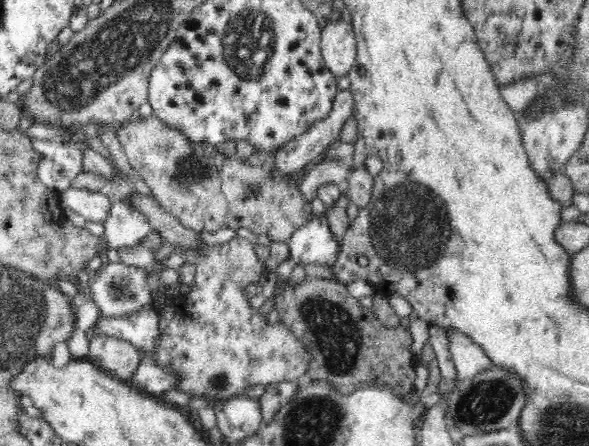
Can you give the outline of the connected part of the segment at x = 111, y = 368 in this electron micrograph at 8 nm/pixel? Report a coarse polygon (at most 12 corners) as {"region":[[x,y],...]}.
{"region":[[100,331],[87,358],[129,382],[146,361],[129,341]]}

